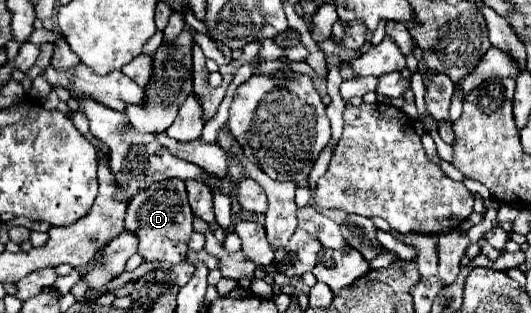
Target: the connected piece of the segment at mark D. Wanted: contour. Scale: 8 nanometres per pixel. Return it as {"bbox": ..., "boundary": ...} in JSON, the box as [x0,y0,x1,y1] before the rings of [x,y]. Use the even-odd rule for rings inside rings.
{"bbox":[125,178,193,264],"boundary":[[[175,178],[175,180],[151,184],[147,190],[139,192],[131,200],[125,216],[125,230],[131,230],[139,236],[139,254],[147,262],[165,260],[179,264],[185,260],[187,254],[187,240],[193,232],[191,222],[193,222],[193,212],[189,210],[185,182]]]}

